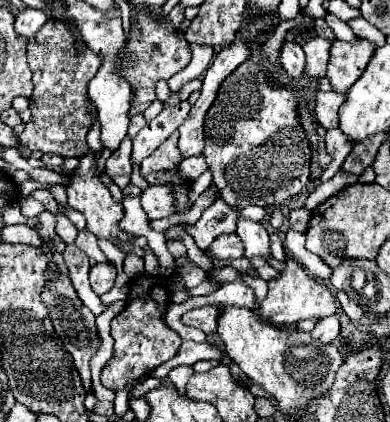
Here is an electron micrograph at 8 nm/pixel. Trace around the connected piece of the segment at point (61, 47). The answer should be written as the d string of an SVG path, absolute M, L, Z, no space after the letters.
M49 19L27 47L29 67L33 71L33 95L29 99L29 109L33 119L25 125L19 141L31 151L55 153L63 157L81 157L89 153L87 131L97 119L97 107L89 103L87 85L101 67L101 57L91 49L81 53L75 51L75 35L67 31L57 19Z

